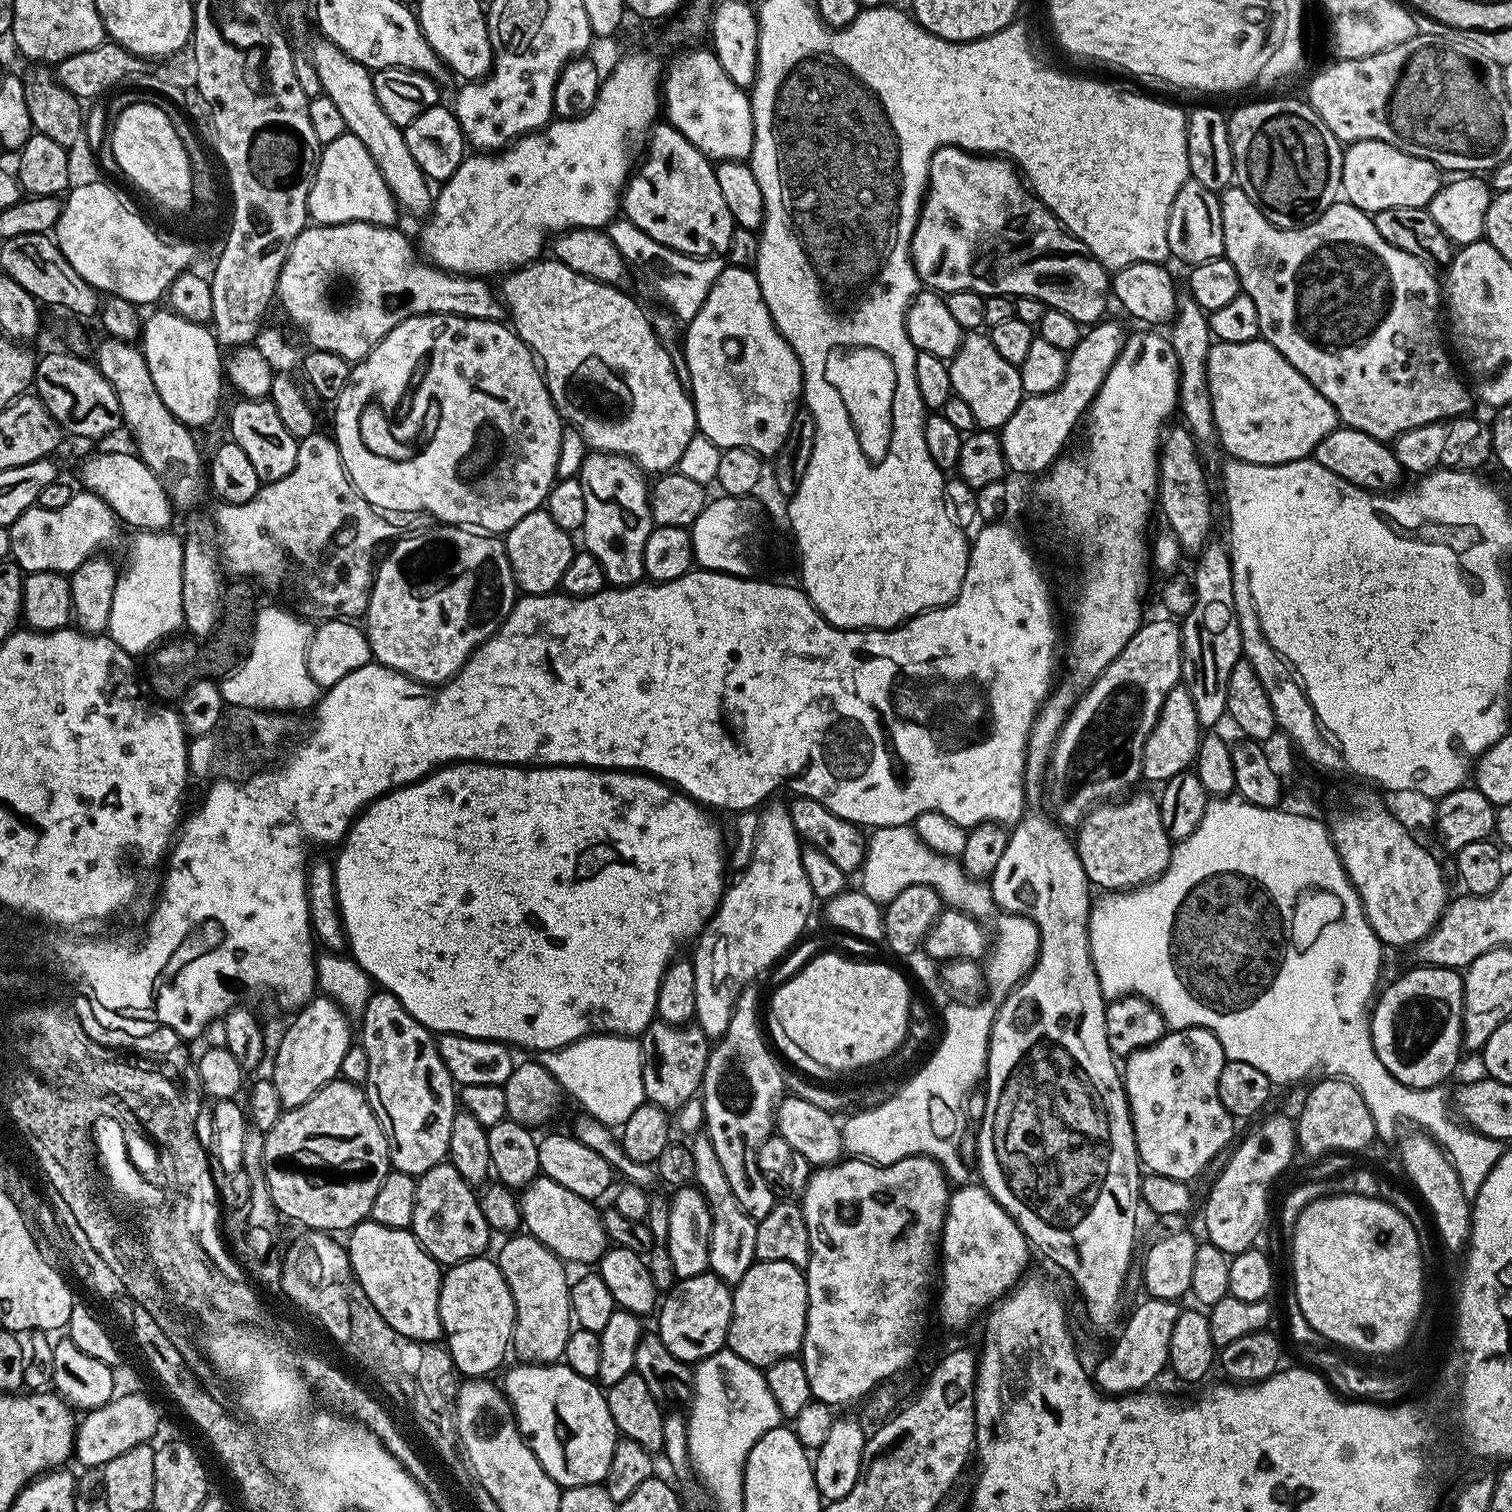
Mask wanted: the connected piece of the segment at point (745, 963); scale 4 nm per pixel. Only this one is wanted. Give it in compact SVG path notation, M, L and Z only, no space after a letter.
M773 799L771 802L765 803L759 809L760 821L758 822L757 838L754 842L753 856L750 858L744 868L739 869L735 873L736 877L731 877L730 883L724 889L724 897L720 899L720 905L716 907L716 912L712 915L707 924L704 926L703 932L700 933L698 939L695 941L696 956L691 957L692 965L694 966L694 990L696 991L696 1019L695 1023L709 1038L719 1038L726 1030L726 1026L732 1017L732 1011L736 1009L736 1000L740 997L740 993L745 988L753 983L752 979L755 976L760 976L768 967L771 966L775 960L780 960L788 952L788 947L803 934L808 928L808 919L812 916L812 904L817 903L816 895L810 890L810 881L806 879L806 870L802 866L802 854L804 848L800 835L794 830L794 818L792 817L792 809L787 803Z

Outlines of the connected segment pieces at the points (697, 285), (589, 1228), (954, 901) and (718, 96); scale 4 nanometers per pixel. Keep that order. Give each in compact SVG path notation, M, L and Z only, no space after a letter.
M618 218L608 226L608 233L619 253L622 254L625 265L632 271L636 270L660 294L674 310L682 322L690 321L709 296L718 275L728 266L723 255L697 257L684 255L672 247L663 246L654 241L648 234L634 226L626 218Z
M537 1176L519 1193L518 1201L520 1218L527 1235L542 1242L542 1246L546 1246L559 1260L569 1265L595 1265L608 1251L610 1241L597 1205L574 1194L574 1190L566 1190L566 1186L558 1186L558 1182L549 1176Z
M907 824L877 828L867 837L864 864L859 870L858 879L860 879L859 887L864 893L875 904L881 906L887 906L891 900L898 898L898 894L902 894L902 890L906 890L906 886L930 886L947 907L962 910L978 921L988 922L988 919L994 914L997 915L998 912L992 897L991 887L983 879L969 876L968 871L964 869L964 865L960 863L959 859L943 856L934 850L930 850L930 846L926 846L926 842L922 842L922 838L916 833L915 827Z
M711 47L684 52L666 64L662 76L662 108L667 123L680 131L682 138L686 138L686 142L693 144L709 160L744 162L751 157L754 146L752 101L745 89L730 82Z

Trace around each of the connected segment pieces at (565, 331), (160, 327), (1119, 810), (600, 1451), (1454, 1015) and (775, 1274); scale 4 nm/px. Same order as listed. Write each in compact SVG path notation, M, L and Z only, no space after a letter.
M541 258L526 264L522 268L517 268L503 277L504 285L499 285L498 292L504 302L507 315L510 317L511 327L516 335L522 338L522 342L527 344L536 357L544 374L544 381L548 383L548 393L552 395L554 406L558 410L561 421L567 422L571 427L582 434L582 438L588 443L589 449L593 452L609 452L610 454L622 454L644 469L648 474L663 474L673 471L679 465L682 454L686 446L690 443L690 438L697 435L696 427L696 405L693 404L689 389L685 381L676 377L676 368L672 365L672 356L660 345L660 340L656 337L656 332L652 329L652 324L648 321L648 316L627 296L624 292L619 292L619 287L603 284L594 278L586 278L570 266L566 266L562 261L555 258Z
M173 310L156 312L145 319L142 324L142 351L146 358L146 366L150 366L150 378L154 378L154 387L162 394L162 402L166 402L166 410L174 414L182 423L193 430L199 430L216 416L220 408L220 387L226 384L222 375L222 349L216 342L211 327L196 324Z
M1144 792L1131 796L1124 798L1129 800L1097 804L1075 829L1076 853L1086 870L1089 885L1097 889L1139 888L1160 877L1172 857L1174 844L1162 826L1159 799Z
M563 1362L513 1365L504 1376L502 1391L512 1406L516 1429L538 1458L542 1470L561 1489L603 1484L610 1470L610 1458L614 1458L618 1433L601 1385L595 1379L574 1374Z
M1412 966L1382 992L1370 1012L1376 1057L1407 1088L1443 1085L1443 1080L1455 1070L1464 1048L1463 975L1455 968Z
M757 1260L742 1274L742 1282L734 1285L732 1293L732 1317L728 1327L727 1351L738 1354L758 1369L766 1369L774 1362L788 1356L796 1356L804 1347L806 1314L808 1313L808 1281L805 1273L790 1262L766 1262Z

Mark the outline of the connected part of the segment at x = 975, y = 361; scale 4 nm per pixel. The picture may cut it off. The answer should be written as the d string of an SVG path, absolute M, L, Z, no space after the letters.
M972 330L964 337L958 350L948 364L948 373L952 383L952 391L974 413L974 422L980 430L999 430L1004 423L1018 410L1024 401L1025 391L1017 365L1006 362L1002 354L998 354L991 335L980 330Z

